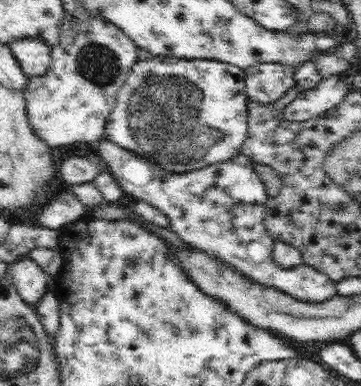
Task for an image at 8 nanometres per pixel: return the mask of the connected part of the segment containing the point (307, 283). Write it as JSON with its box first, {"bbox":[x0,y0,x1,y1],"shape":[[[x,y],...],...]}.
{"bbox":[94,138,337,303],"shape":[[[101,138],[94,146],[100,157],[107,163],[110,173],[115,181],[118,181],[121,189],[137,200],[145,200],[161,210],[169,218],[169,228],[190,246],[204,251],[207,255],[215,257],[233,269],[238,269],[245,277],[250,277],[255,283],[280,289],[283,293],[288,293],[299,301],[324,303],[323,301],[331,299],[337,293],[336,283],[331,281],[327,274],[317,271],[310,265],[303,263],[297,267],[285,269],[276,264],[273,257],[276,241],[271,237],[264,224],[268,195],[262,182],[263,178],[256,173],[255,164],[243,153],[235,155],[233,159],[229,159],[225,163],[207,165],[199,171],[169,173],[169,171],[160,168],[159,165],[141,158],[107,138]]]}

